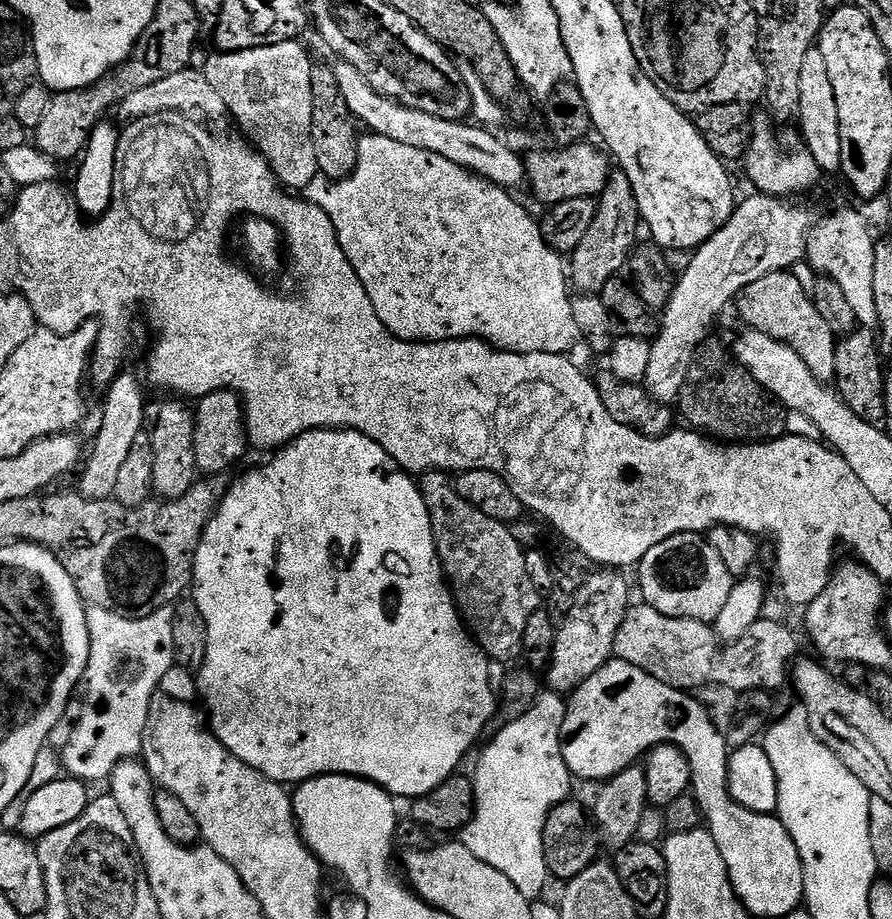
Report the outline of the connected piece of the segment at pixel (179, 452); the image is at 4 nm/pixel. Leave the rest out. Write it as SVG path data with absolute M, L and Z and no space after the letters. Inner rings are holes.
M180 398L156 400L144 410L144 423L154 449L154 482L152 491L161 500L177 500L189 492L197 482L198 469L194 458L194 426L196 417Z

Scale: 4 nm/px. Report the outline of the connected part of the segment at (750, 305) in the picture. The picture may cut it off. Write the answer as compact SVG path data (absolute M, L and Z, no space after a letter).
M791 271L771 272L766 278L758 278L750 286L741 290L734 301L734 308L740 311L740 316L745 320L747 327L754 332L765 332L770 338L790 346L802 362L823 384L831 385L836 378L834 358L836 357L837 333L826 326L822 314L818 314L816 303L812 301L809 289L798 282Z

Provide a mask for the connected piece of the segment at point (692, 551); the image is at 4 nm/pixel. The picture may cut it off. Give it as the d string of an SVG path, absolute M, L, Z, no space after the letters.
M683 532L666 538L666 542L658 542L650 554L642 557L638 571L643 603L670 618L715 622L718 614L722 614L722 606L726 606L730 598L734 583L734 577L730 570L726 570L714 546L710 546L703 535L694 532Z

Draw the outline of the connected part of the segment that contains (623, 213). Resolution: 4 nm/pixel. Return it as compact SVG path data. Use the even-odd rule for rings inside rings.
M609 171L606 186L596 200L594 222L590 222L590 230L586 230L582 242L578 242L570 254L571 287L580 294L599 294L606 282L617 279L623 273L620 272L623 268L625 271L637 247L636 231L641 231L641 228L640 211L634 198L634 186L630 186L630 178L626 178L622 171Z

